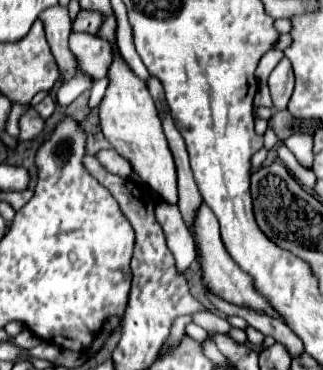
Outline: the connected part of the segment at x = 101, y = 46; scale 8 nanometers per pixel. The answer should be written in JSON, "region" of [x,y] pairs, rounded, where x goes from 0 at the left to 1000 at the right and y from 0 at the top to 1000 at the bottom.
{"region":[[[245,86],[245,92],[220,92],[214,124],[245,178],[238,200],[269,205],[288,222],[331,205],[331,178],[344,178],[344,162],[350,162],[344,124],[331,108]]]}

